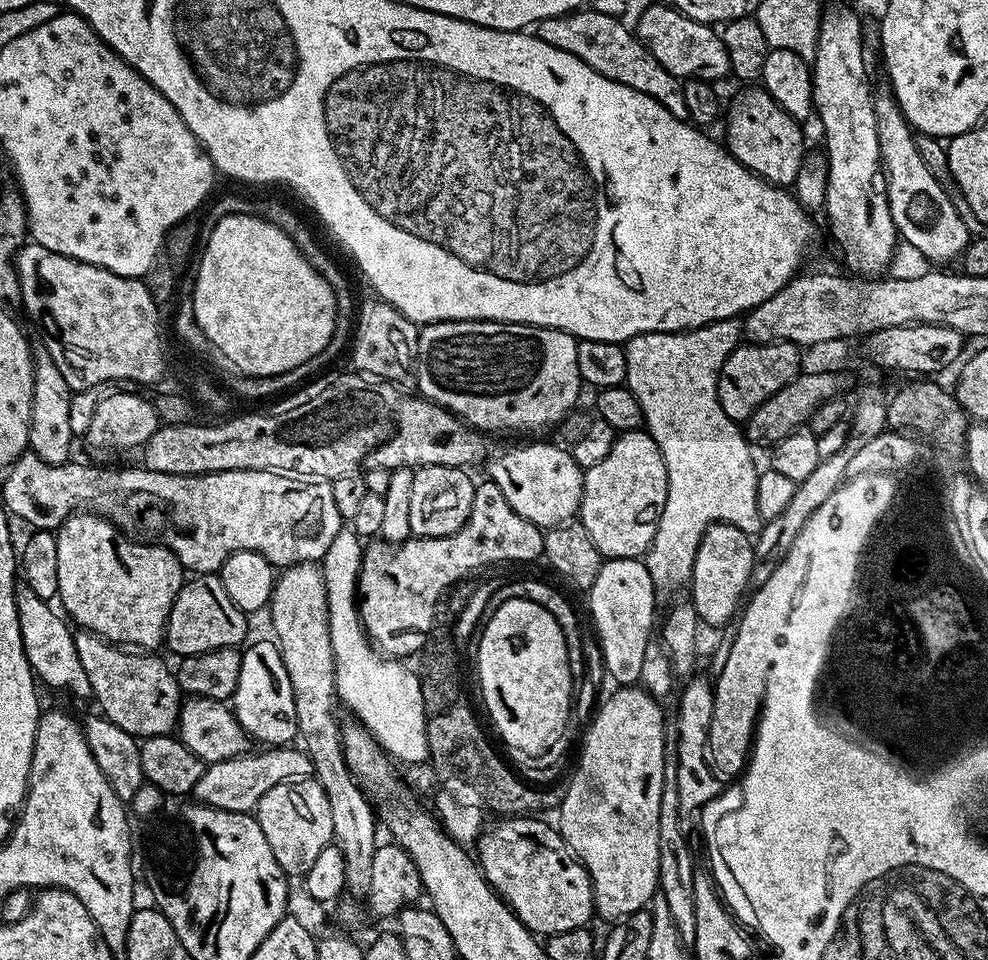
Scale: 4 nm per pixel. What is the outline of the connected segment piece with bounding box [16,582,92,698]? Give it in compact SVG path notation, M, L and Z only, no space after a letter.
M17 583L18 626L22 630L22 646L26 650L26 658L41 685L49 684L52 688L65 688L76 696L91 697L90 678L86 678L86 670L82 670L82 662L78 659L78 646L73 629L69 621L52 607L49 601L38 598L38 594L34 594L28 584Z

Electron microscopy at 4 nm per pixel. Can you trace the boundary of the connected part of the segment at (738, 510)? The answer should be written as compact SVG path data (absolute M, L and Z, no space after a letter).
M739 319L719 320L689 332L647 332L627 341L626 362L628 378L626 386L640 403L646 431L658 442L662 458L666 462L668 493L666 506L656 523L656 533L642 559L652 579L652 585L661 593L687 589L692 583L692 570L696 550L702 534L712 524L733 524L743 532L759 533L762 521L758 514L758 467L752 457L754 451L747 435L737 421L731 420L718 402L718 378L720 368L728 355L742 340L742 324Z

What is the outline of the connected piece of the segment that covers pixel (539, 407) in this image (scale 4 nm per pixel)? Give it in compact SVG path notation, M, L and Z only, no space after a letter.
M443 320L437 324L426 324L419 329L414 345L414 380L419 395L425 400L433 400L435 404L441 404L447 412L453 412L464 423L476 429L477 432L491 434L491 432L536 432L539 428L548 428L556 424L576 404L580 396L582 381L578 370L578 341L568 332L557 328L543 328L533 324L503 324L497 320Z

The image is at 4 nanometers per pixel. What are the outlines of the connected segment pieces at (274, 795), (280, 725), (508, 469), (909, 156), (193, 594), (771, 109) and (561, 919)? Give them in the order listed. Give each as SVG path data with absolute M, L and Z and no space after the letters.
M315 778L287 780L274 786L274 790L266 790L254 815L258 826L262 826L262 834L266 834L266 842L270 842L278 866L282 866L289 878L304 877L310 866L314 866L318 854L333 843L330 798L326 798L326 790Z
M271 639L250 644L243 649L240 658L238 684L230 698L232 713L236 715L244 733L253 741L261 740L264 746L291 745L298 733L294 690L290 686L290 674L286 674L286 662L282 662L282 654Z
M528 444L525 448L508 448L497 456L489 455L487 464L487 479L493 480L498 490L502 490L502 498L510 502L510 506L519 516L534 522L542 530L571 521L579 513L584 489L584 469L578 466L578 462L574 462L572 453L567 447L559 448L556 444Z
M887 85L875 89L873 104L881 168L887 182L887 201L897 235L932 262L955 261L963 255L972 234L943 186L924 163L914 140L915 133Z
M196 574L189 584L188 581L181 583L180 592L168 612L163 639L176 658L197 656L219 648L236 648L245 643L244 635L248 632L245 613L228 597L225 581L220 578L216 574Z
M744 86L741 88L744 89L742 89L741 92L729 102L729 104L728 101L726 104L726 120L728 116L728 140L726 139L726 147L728 151L731 152L735 160L742 162L742 166L746 166L753 174L761 176L763 180L768 180L771 184L777 186L795 185L796 175L798 174L798 166L802 166L802 162L804 161L804 157L806 155L806 147L804 148L804 132L800 129L803 128L801 121L795 120L790 113L780 108L779 105L776 104L774 98L771 97L763 86Z
M512 814L497 820L500 821L493 828L492 825L485 827L480 833L478 863L484 877L496 889L500 899L511 908L512 913L540 938L591 925L596 911L592 879L583 864L576 859L572 849L568 847L568 843L560 837L559 831L544 821L547 819L537 818L532 814Z

